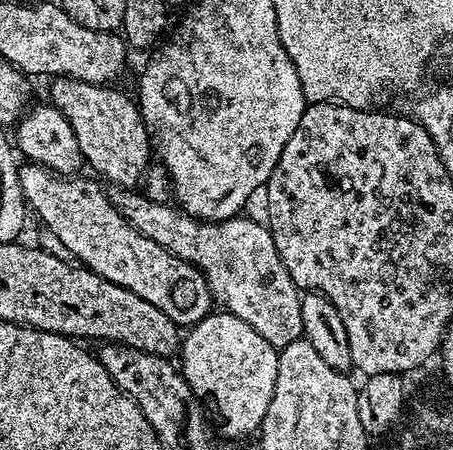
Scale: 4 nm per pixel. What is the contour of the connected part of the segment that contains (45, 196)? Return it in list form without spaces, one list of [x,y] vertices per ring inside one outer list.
[[[27,162],[18,169],[18,184],[27,208],[38,214],[40,222],[46,223],[47,229],[58,238],[63,252],[71,251],[81,266],[89,267],[100,277],[136,293],[136,297],[144,297],[148,305],[156,305],[160,313],[168,313],[179,328],[189,329],[211,314],[210,289],[196,267],[131,227],[110,203],[110,196],[101,182],[64,178],[68,177],[34,162]]]

